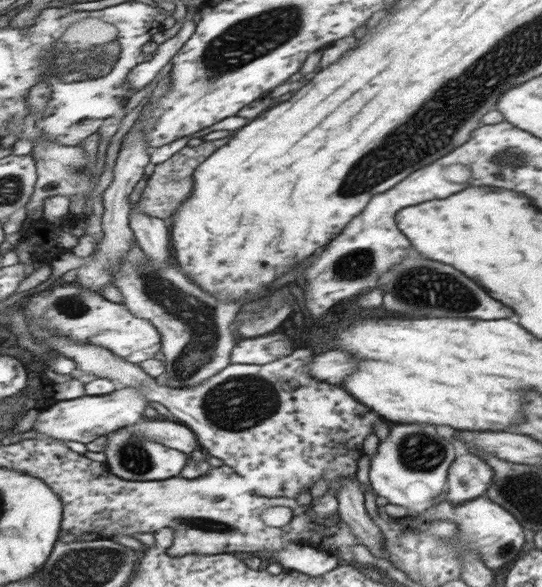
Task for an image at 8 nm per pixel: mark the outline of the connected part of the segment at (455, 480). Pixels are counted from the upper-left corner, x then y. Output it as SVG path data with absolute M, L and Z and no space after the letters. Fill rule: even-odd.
M460 452L449 465L449 488L445 500L456 505L484 495L492 476L491 467L481 457L470 452Z

